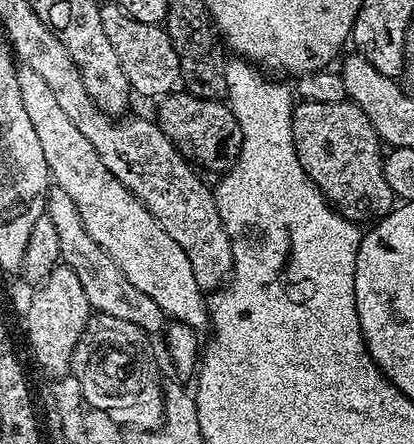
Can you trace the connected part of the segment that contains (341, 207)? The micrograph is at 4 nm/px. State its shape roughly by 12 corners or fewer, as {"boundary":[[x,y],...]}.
{"boundary":[[348,99],[301,100],[291,139],[342,220],[395,207],[383,145]]}

